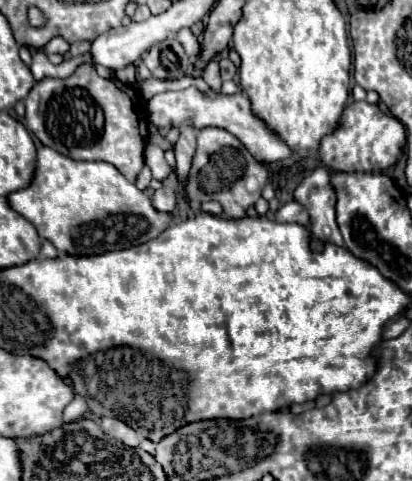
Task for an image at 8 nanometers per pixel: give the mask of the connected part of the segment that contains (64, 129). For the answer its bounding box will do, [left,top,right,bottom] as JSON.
[25,65,147,183]

